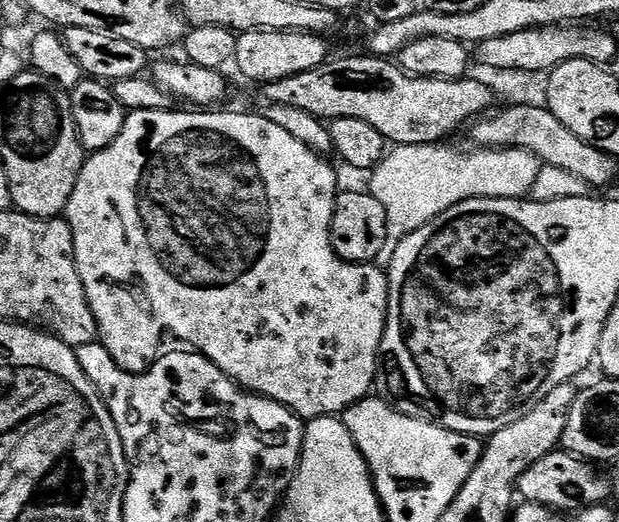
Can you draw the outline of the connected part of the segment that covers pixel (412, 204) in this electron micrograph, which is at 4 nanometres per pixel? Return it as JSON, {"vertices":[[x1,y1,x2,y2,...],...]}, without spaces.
{"vertices":[[431,144,429,146,394,146,386,157,374,167,369,175,369,193,380,202,386,213,386,243,378,253,377,265,389,267,390,258,394,254,395,244,404,240,416,228,428,224,440,212,473,198,520,198,525,199,530,193,532,180,536,180,536,172,540,160,532,152,517,148,470,148,467,154,457,154,450,144]]}

